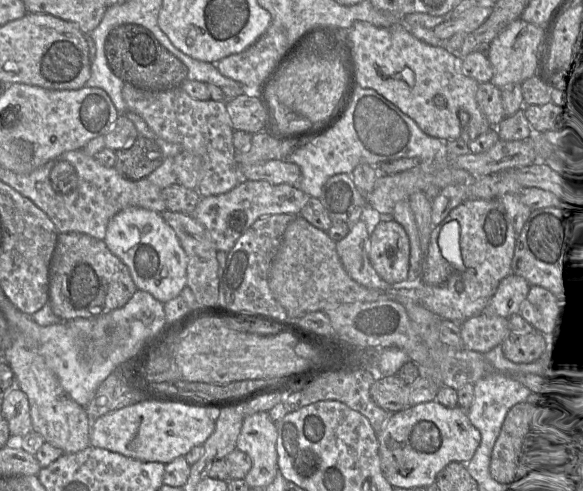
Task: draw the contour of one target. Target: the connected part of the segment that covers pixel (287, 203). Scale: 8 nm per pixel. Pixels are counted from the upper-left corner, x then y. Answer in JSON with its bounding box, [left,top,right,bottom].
[193,180,306,252]

